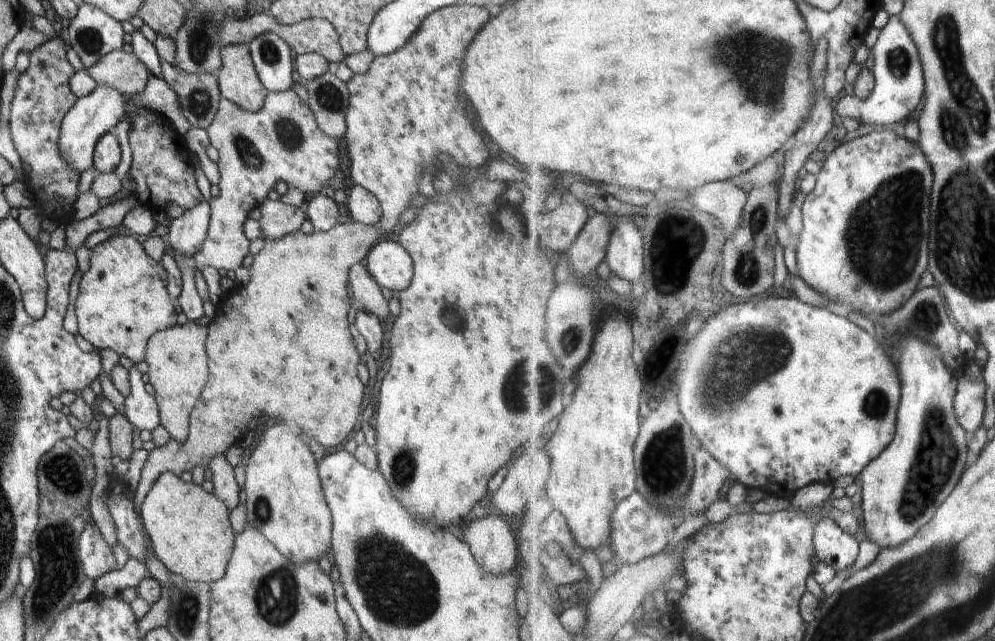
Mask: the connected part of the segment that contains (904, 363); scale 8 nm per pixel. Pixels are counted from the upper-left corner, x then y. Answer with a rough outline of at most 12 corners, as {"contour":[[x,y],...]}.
{"contour":[[900,348],[894,442],[862,474],[867,540],[896,548],[969,466],[942,348]]}

